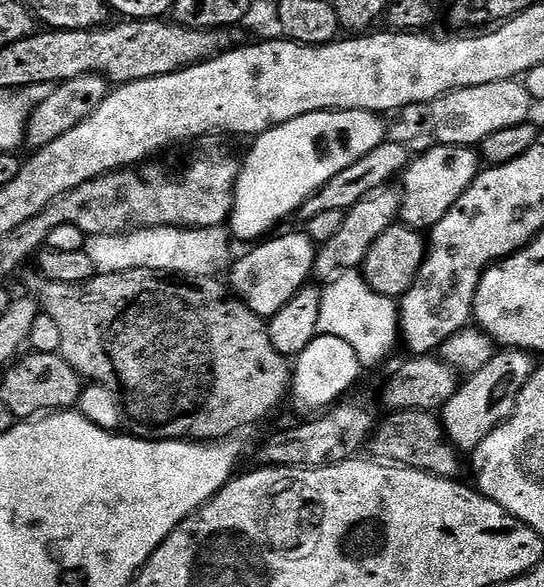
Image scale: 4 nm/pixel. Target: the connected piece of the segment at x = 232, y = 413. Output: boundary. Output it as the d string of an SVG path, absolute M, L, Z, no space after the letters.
M129 270L119 271L117 274L97 273L89 281L83 283L55 283L51 279L42 277L40 272L32 271L25 277L25 285L28 296L37 302L40 312L51 315L55 324L59 327L59 336L63 338L61 344L61 357L71 363L71 367L82 378L90 382L102 385L115 391L119 399L121 409L125 413L125 421L130 425L136 436L154 441L172 441L174 439L188 439L190 441L223 441L237 435L240 429L248 425L257 425L265 421L281 404L285 397L290 396L293 384L293 375L290 362L271 343L269 326L266 318L260 317L251 307L241 302L240 297L231 292L230 286L219 281L216 276L190 277L170 275L159 270Z

